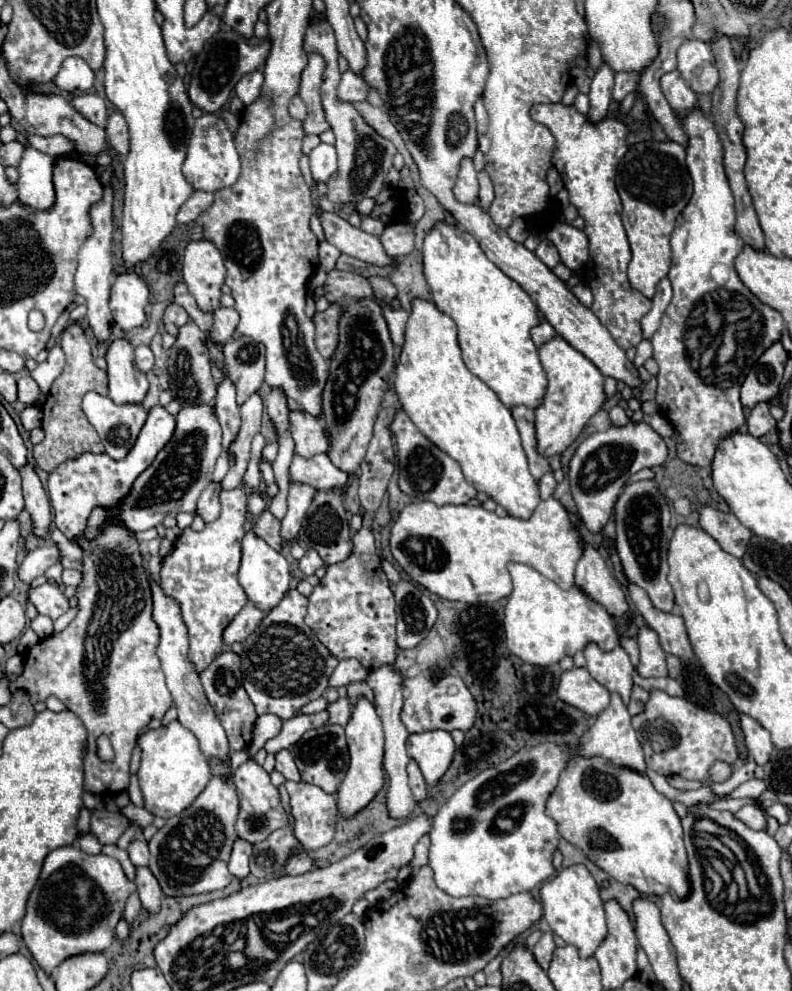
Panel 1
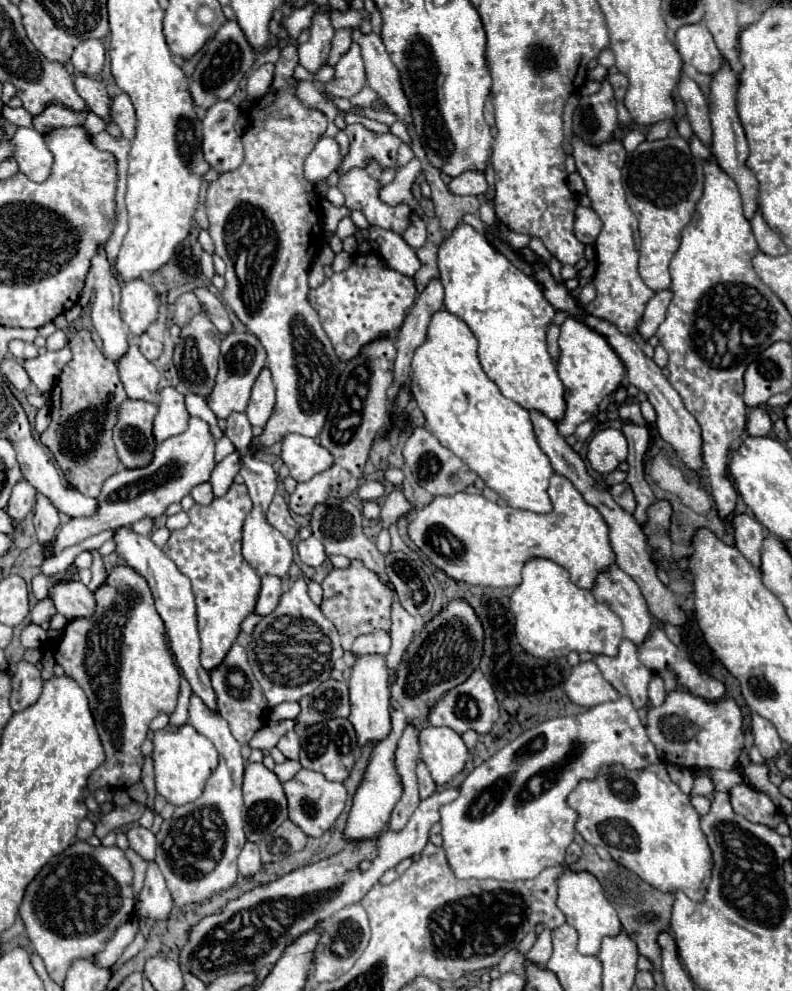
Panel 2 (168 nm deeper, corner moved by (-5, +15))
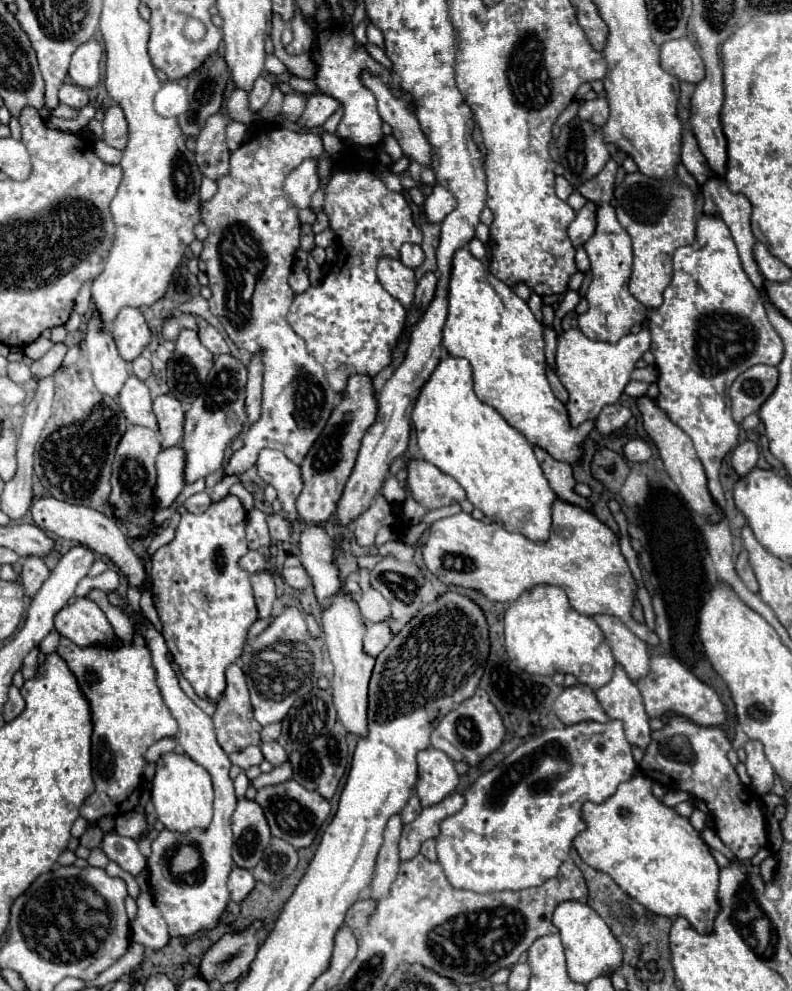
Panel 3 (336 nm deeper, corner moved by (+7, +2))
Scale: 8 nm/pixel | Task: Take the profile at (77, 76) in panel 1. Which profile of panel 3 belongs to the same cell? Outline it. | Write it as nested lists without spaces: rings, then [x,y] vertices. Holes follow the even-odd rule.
[[[88,39],[72,53],[70,63],[70,77],[78,87],[90,89],[96,87],[100,81],[100,59],[102,59],[102,45],[96,39]]]

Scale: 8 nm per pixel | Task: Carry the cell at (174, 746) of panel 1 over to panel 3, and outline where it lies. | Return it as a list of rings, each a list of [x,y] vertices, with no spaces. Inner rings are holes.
[[[178,751],[162,755],[156,765],[158,769],[152,781],[152,803],[164,827],[176,833],[188,833],[188,829],[194,827],[208,829],[212,821],[212,799],[214,799],[208,771]]]

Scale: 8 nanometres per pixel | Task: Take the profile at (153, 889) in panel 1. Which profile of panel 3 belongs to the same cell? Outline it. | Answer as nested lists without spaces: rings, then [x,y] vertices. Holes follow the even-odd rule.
[[[140,893],[136,899],[138,915],[130,923],[130,937],[136,943],[142,943],[146,949],[164,949],[170,941],[166,921],[162,919],[160,911],[156,909],[152,897],[148,893]]]

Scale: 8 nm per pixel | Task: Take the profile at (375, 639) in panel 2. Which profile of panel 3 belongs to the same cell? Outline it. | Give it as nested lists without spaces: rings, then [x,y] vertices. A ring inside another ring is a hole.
[[[388,621],[370,623],[366,637],[364,637],[364,651],[372,657],[378,657],[378,653],[384,651],[384,647],[390,643],[390,639],[392,639],[392,629],[390,629]]]

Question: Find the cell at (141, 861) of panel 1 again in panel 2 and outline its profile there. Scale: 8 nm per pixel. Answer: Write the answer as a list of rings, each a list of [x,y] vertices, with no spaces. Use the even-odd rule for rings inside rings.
[[[132,826],[128,832],[128,842],[130,842],[130,848],[136,850],[144,860],[154,860],[154,852],[156,852],[156,836],[142,828],[142,826]]]

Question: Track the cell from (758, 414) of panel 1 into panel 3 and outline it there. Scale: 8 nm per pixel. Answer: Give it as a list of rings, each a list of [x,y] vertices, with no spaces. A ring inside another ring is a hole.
[[[744,441],[732,451],[732,467],[740,477],[746,477],[756,467],[756,461],[758,461],[758,449],[752,441]]]

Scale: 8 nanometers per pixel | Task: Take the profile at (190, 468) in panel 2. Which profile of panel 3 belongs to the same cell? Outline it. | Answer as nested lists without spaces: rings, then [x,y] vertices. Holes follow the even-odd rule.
[[[170,447],[164,449],[158,459],[156,459],[156,469],[158,469],[158,483],[156,483],[156,497],[158,497],[158,507],[170,507],[178,493],[184,487],[184,449],[182,447]]]

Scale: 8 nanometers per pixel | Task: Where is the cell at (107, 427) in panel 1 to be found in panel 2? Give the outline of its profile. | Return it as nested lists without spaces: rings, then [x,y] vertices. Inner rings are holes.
[[[124,400],[116,414],[116,428],[112,428],[118,458],[128,468],[146,466],[152,460],[154,438],[152,420],[158,408],[146,400]]]

